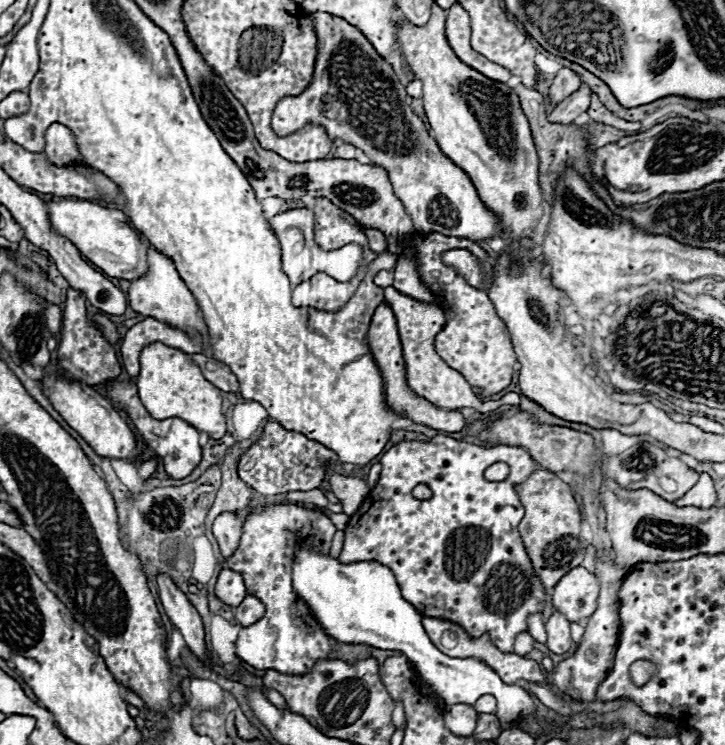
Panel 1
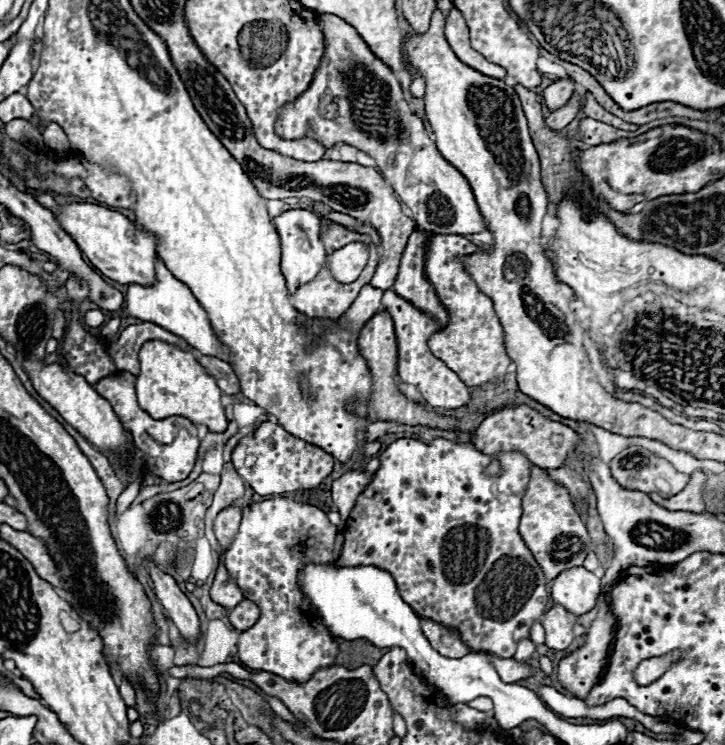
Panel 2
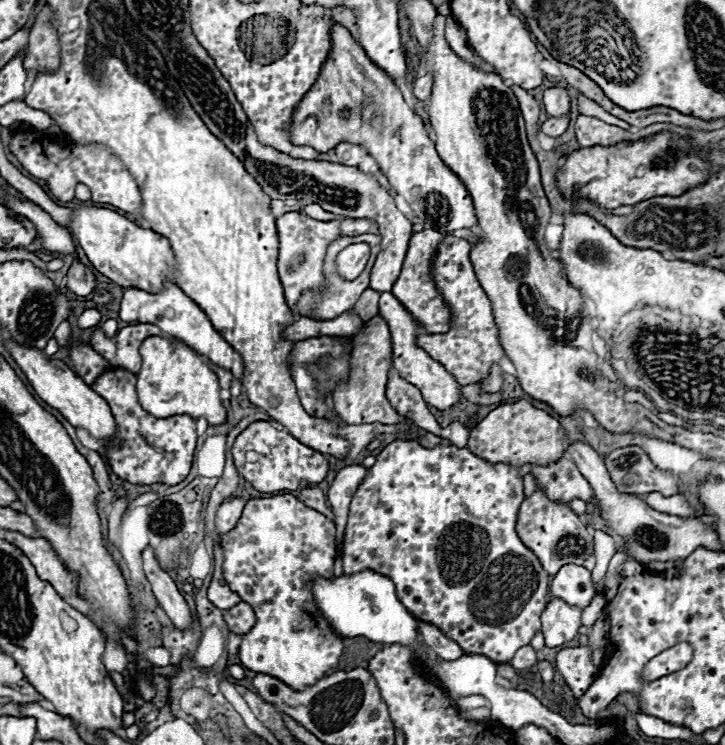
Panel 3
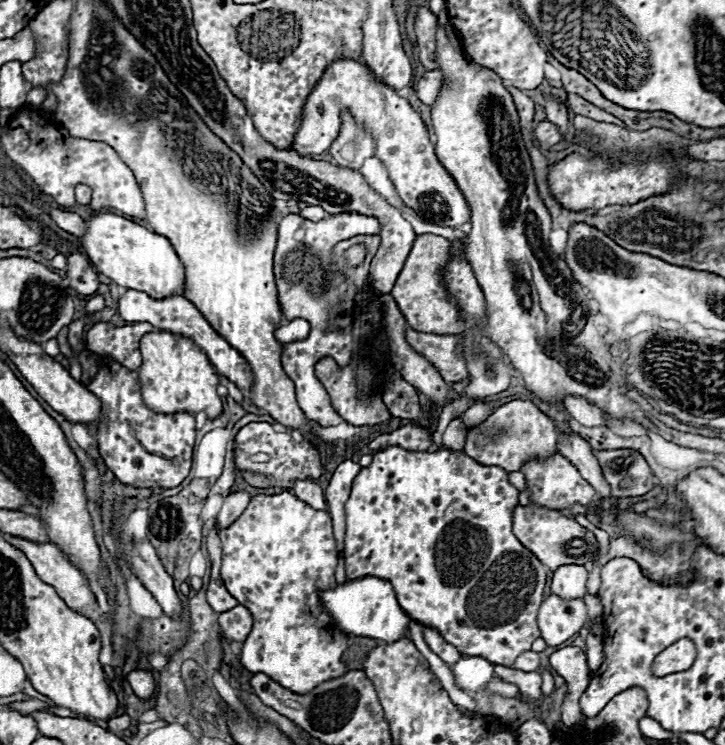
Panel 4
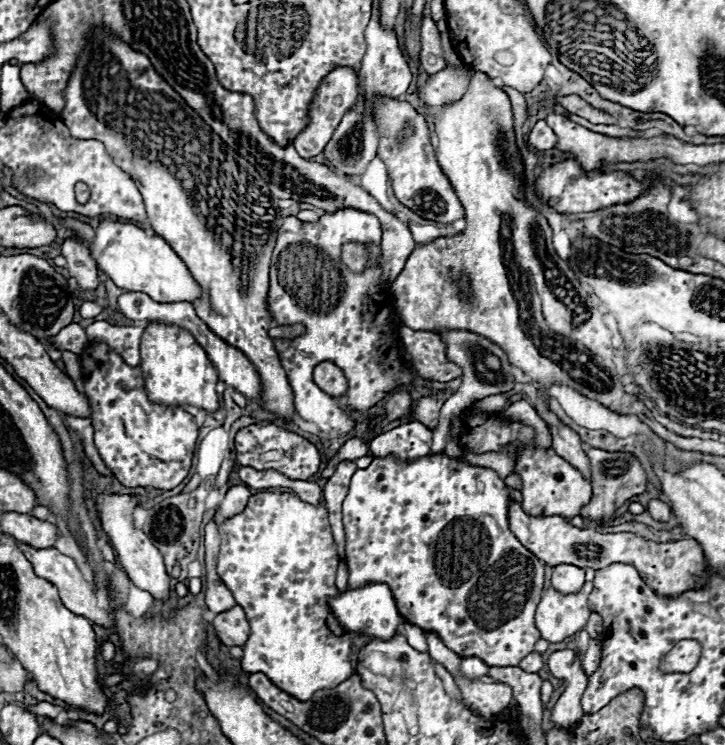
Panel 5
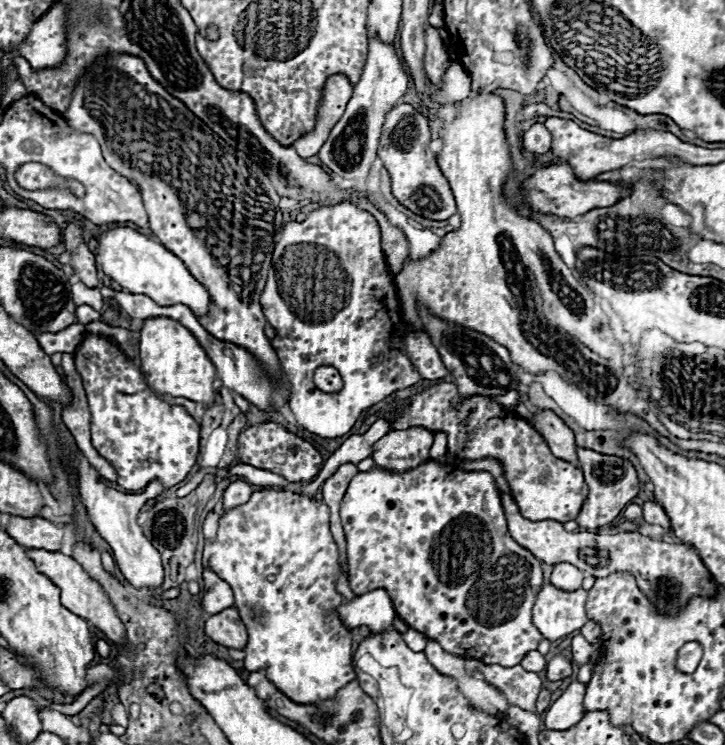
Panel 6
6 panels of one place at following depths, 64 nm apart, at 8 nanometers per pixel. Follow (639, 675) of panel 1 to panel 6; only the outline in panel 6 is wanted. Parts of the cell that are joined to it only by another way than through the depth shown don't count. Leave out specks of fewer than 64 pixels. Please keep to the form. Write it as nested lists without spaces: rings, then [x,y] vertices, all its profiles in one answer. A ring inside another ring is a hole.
[[[686,642],[680,650],[678,650],[678,656],[674,660],[674,666],[684,672],[684,674],[692,674],[698,666],[702,658],[702,646],[698,642]]]

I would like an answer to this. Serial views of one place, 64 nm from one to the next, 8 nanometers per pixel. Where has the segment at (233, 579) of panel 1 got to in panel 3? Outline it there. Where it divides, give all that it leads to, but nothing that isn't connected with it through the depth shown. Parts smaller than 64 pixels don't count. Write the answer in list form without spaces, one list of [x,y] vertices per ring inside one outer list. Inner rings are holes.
[[[214,544],[214,560],[216,560],[216,568],[214,568],[210,588],[208,588],[208,598],[220,610],[230,610],[232,606],[236,606],[240,602],[240,596],[230,590],[230,586],[226,584],[226,580],[222,576],[222,548],[218,544]]]

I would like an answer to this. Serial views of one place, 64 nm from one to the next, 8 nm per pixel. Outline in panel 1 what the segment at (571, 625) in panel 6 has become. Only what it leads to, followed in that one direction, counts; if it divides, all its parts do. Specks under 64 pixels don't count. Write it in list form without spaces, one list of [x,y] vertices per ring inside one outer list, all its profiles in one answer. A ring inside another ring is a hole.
[[[554,612],[550,616],[550,620],[546,620],[546,632],[548,632],[546,646],[554,654],[564,654],[574,644],[572,638],[570,638],[570,622],[562,614],[558,614],[558,612]]]

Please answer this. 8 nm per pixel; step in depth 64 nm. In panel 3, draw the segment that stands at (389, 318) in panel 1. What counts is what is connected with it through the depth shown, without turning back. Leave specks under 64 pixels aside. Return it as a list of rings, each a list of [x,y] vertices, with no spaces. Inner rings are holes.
[[[374,316],[368,320],[362,330],[352,338],[352,374],[348,384],[342,384],[334,390],[334,410],[340,414],[340,418],[346,424],[370,424],[370,422],[382,422],[382,424],[404,424],[410,418],[396,412],[394,406],[386,398],[386,386],[388,386],[388,372],[392,368],[392,340],[390,340],[390,328],[384,318]]]

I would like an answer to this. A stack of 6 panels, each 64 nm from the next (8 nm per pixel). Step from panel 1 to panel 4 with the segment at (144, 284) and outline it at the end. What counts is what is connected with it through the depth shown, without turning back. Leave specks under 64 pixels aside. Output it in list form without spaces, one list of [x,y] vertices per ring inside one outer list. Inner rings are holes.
[[[128,290],[118,302],[118,312],[128,322],[150,322],[158,330],[166,330],[166,332],[190,338],[208,356],[208,360],[216,366],[216,370],[222,376],[226,376],[230,382],[234,382],[240,390],[250,388],[252,372],[250,372],[248,362],[240,356],[238,350],[232,350],[232,346],[228,346],[228,342],[224,342],[224,338],[220,338],[220,334],[216,334],[216,330],[212,330],[212,326],[200,314],[200,310],[196,310],[196,306],[192,302],[188,302],[184,296],[174,294],[174,296],[166,296],[166,298],[156,300],[156,298],[148,296],[148,294],[144,294],[144,292]]]

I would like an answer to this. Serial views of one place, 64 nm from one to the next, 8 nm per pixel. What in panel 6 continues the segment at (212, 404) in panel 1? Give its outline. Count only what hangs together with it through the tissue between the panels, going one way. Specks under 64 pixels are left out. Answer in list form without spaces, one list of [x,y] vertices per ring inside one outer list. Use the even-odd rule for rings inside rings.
[[[148,318],[140,330],[140,360],[146,382],[156,394],[188,398],[206,406],[214,404],[216,390],[212,382],[216,378],[216,368],[192,332],[180,322],[170,318]]]

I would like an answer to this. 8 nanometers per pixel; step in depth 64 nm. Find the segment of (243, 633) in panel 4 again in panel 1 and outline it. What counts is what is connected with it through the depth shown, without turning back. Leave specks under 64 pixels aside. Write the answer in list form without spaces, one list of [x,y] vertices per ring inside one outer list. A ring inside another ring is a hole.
[[[246,596],[244,602],[236,608],[236,622],[240,626],[250,626],[250,624],[258,622],[264,612],[266,612],[266,608],[256,596]]]

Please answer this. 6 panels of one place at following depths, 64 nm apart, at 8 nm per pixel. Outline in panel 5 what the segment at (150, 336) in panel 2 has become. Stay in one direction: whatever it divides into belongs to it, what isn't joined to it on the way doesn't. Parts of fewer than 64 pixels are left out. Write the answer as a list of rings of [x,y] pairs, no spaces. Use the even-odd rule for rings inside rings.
[[[100,320],[100,322],[90,324],[86,328],[86,334],[88,334],[90,344],[106,344],[110,350],[120,354],[128,366],[136,368],[140,364],[138,344],[140,344],[140,336],[146,330],[146,326],[148,324],[142,324],[142,326],[114,326],[106,320]]]

